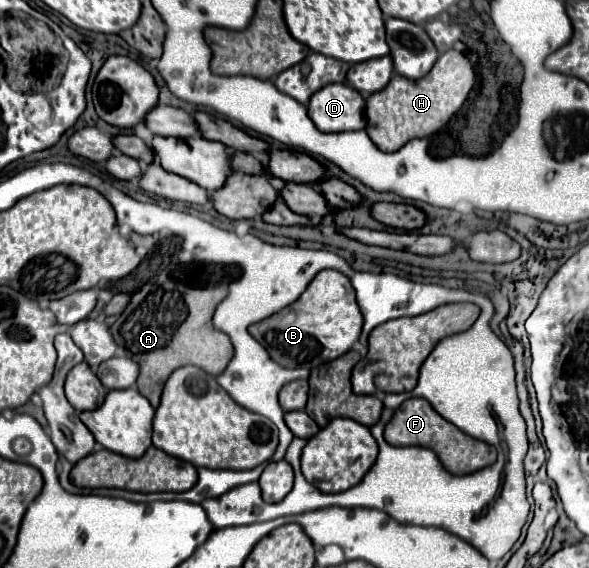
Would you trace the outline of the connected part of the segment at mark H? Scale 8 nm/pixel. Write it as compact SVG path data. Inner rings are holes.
M458 50L440 54L434 68L420 80L410 80L394 74L388 86L366 98L366 132L382 152L394 152L408 140L426 138L438 132L462 108L470 90L476 84L472 62Z

